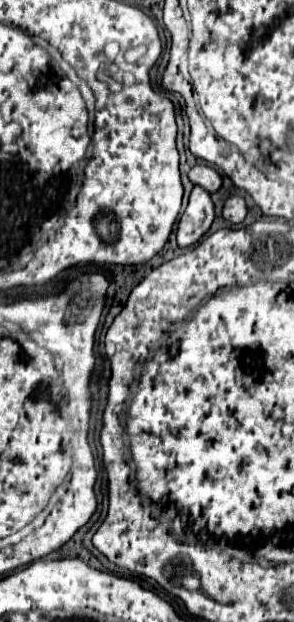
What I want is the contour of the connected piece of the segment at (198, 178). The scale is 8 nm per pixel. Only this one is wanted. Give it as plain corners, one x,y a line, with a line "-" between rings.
195,165
195,167
189,171
189,179
191,179
195,185
205,187
209,193
219,191
221,185
223,185
221,175
217,173
217,169
207,167
207,165

